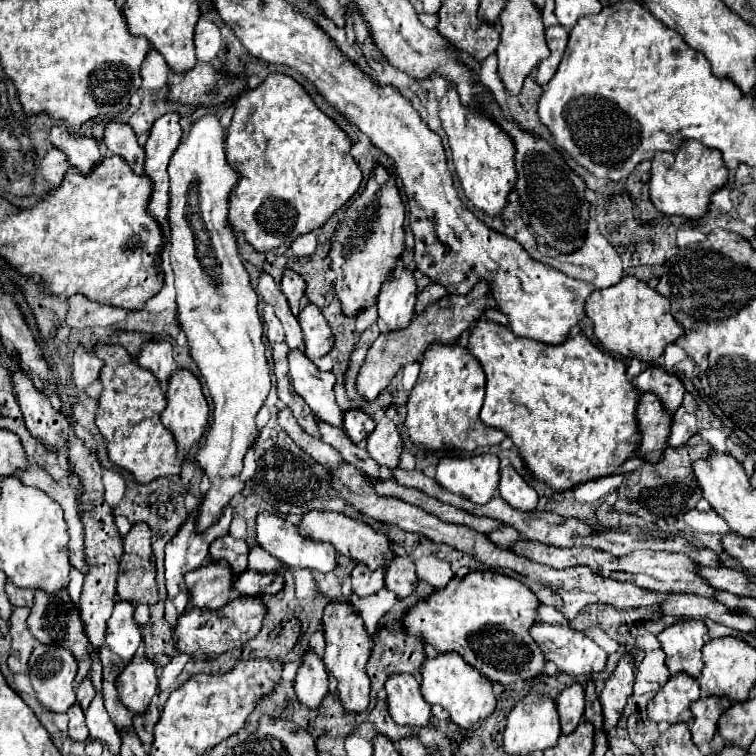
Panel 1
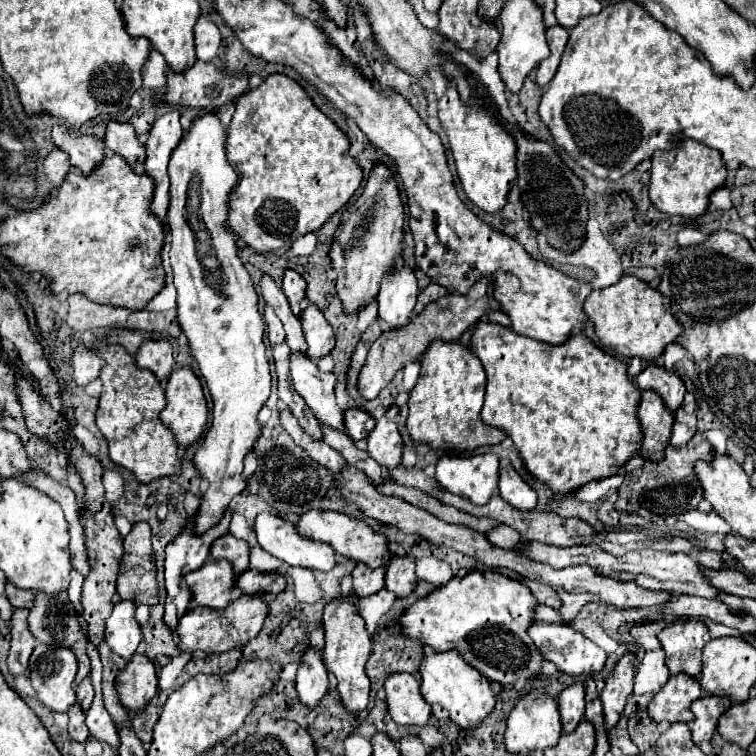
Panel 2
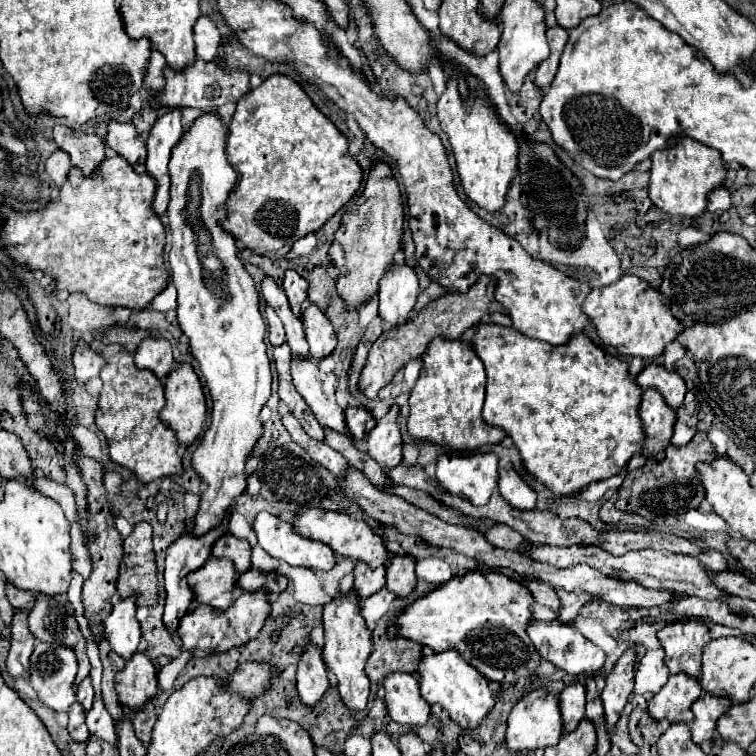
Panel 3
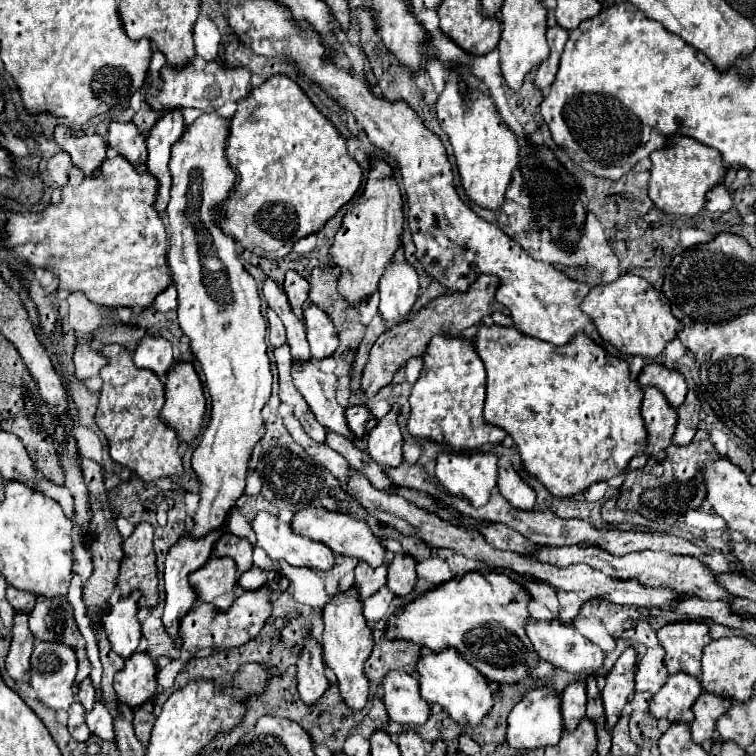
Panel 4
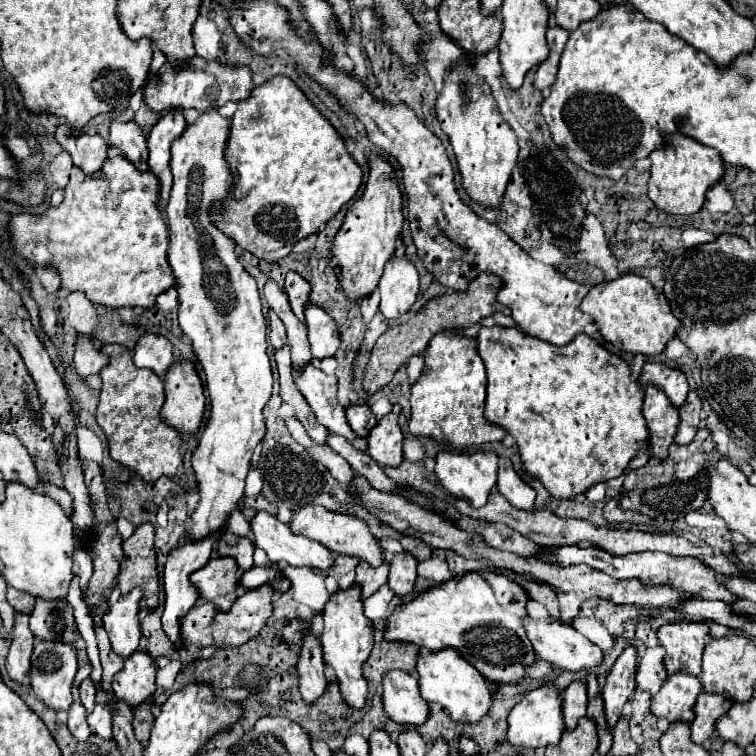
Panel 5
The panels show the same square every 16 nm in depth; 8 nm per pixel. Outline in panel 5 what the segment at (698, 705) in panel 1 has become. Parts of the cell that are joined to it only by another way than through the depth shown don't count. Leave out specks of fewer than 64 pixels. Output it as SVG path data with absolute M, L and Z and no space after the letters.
M700 692L698 702L694 706L696 718L690 724L692 726L692 740L696 744L704 744L706 740L710 740L714 734L714 728L716 728L716 720L720 716L724 716L730 706L732 706L732 700L728 696Z

